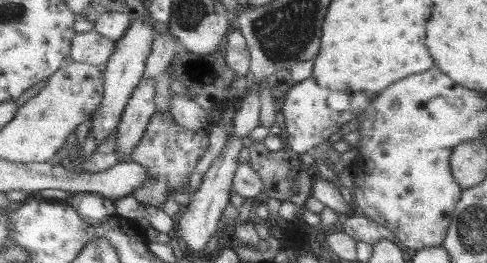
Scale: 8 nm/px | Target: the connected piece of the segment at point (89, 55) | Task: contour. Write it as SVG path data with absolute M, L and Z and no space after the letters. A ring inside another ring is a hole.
M96 28L92 31L78 32L73 41L72 58L77 62L103 67L117 49L116 41L103 36Z

